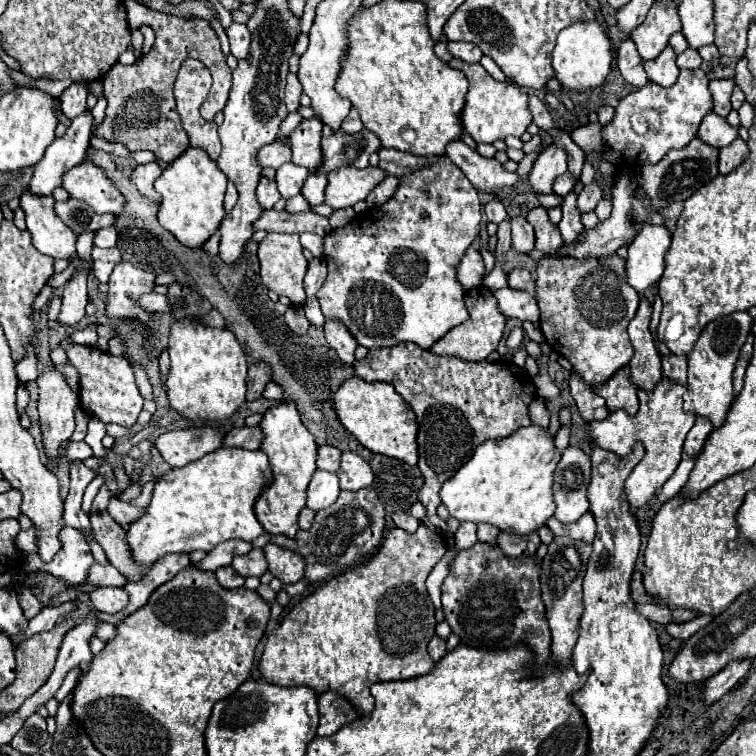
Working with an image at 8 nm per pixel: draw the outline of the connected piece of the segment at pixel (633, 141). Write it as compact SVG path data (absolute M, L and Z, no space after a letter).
M680 70L680 76L674 86L662 88L654 82L646 82L640 90L630 92L616 106L614 120L602 128L604 150L602 154L588 154L586 160L596 168L596 178L606 190L604 178L598 172L602 158L610 160L614 166L636 166L642 162L660 162L668 150L686 146L700 126L700 120L712 110L712 94L708 90L708 76L698 70Z

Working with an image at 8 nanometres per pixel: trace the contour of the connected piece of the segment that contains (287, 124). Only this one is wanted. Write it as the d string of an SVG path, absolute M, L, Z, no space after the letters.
M294 112L294 114L288 114L288 118L282 122L282 126L280 126L280 134L282 136L288 136L292 130L296 130L298 128L298 124L302 122L302 116L298 114L298 112Z

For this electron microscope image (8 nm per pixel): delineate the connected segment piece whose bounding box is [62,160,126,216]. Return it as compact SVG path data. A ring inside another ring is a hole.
M84 160L80 166L70 168L70 172L64 174L62 186L72 198L84 200L98 214L120 216L124 212L126 198L104 174L104 170L88 160Z

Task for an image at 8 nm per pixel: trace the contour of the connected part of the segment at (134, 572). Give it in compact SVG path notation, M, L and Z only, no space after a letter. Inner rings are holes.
M100 486L96 498L92 500L90 510L90 524L96 542L104 548L110 564L114 564L124 576L130 576L130 582L140 580L150 568L138 568L134 560L130 560L130 544L126 544L126 532L122 526L116 528L116 522L108 516L106 508L110 502L110 490L106 486Z

